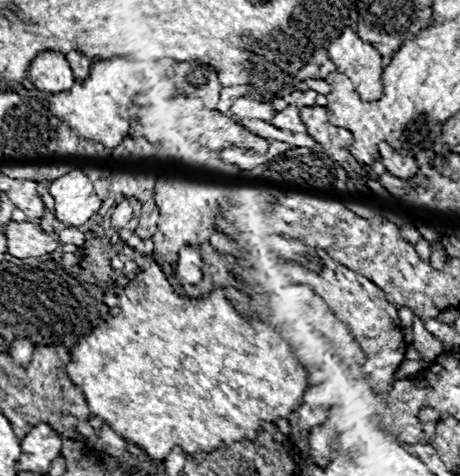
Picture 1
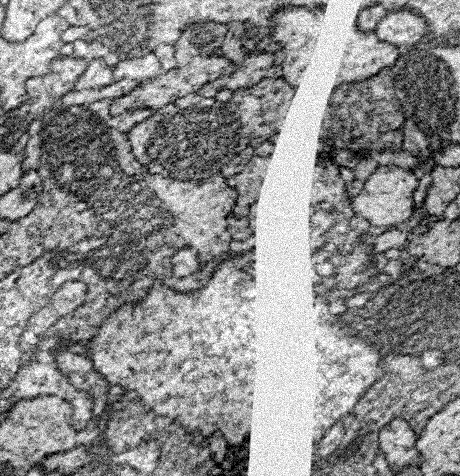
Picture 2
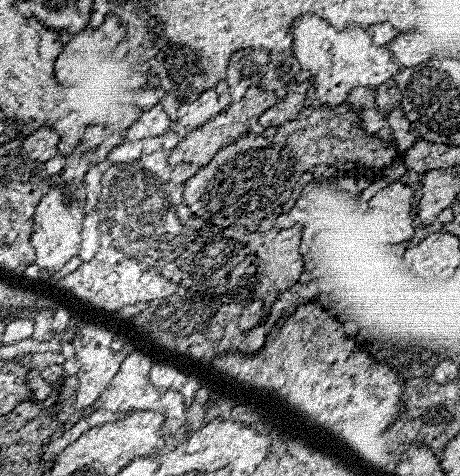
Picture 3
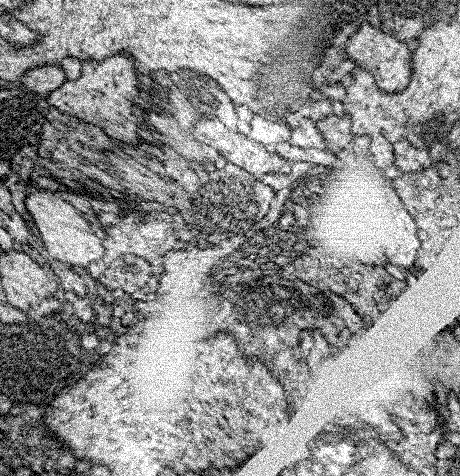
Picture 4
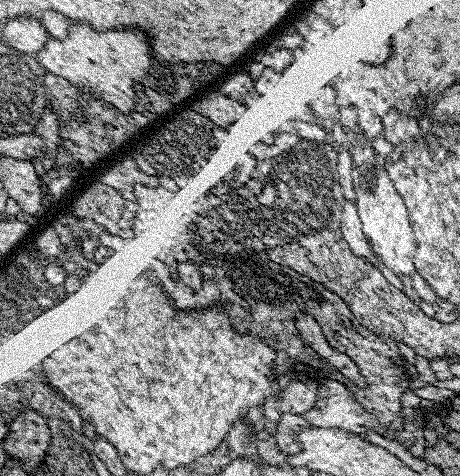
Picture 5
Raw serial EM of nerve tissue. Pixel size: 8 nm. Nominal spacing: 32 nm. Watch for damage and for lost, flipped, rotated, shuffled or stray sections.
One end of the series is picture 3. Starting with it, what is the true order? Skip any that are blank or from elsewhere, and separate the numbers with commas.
3, 5, 4, 2, 1

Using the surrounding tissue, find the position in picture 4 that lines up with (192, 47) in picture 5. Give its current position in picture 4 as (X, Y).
(169, 51)

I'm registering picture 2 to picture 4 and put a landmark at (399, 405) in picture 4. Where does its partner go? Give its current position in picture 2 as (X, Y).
(16, 312)

